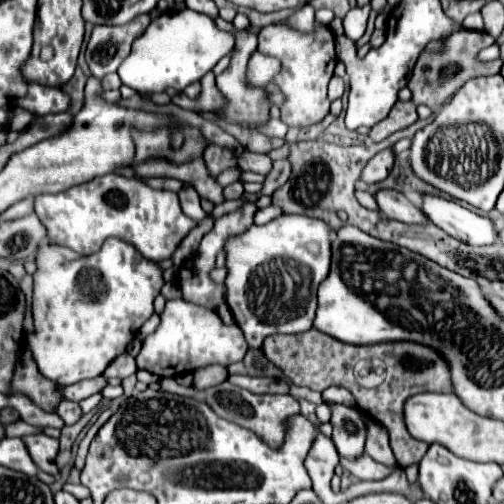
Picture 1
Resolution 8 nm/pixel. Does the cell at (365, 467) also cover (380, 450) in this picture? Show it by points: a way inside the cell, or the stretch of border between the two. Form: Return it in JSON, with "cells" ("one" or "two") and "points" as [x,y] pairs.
{"cells":"two","points":[[365,452],[368,455],[370,455],[372,459],[375,459],[380,463],[391,466],[397,464]]}

